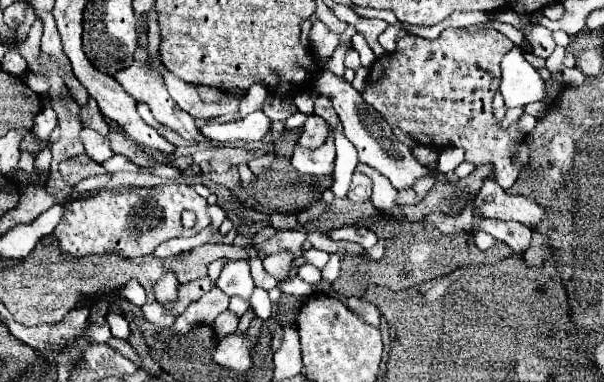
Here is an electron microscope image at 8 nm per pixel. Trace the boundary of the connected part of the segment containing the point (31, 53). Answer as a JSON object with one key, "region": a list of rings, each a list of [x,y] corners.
{"region":[[[37,19],[35,25],[31,27],[31,31],[29,31],[27,41],[17,43],[16,49],[25,58],[28,65],[40,54],[41,33],[43,33],[43,25],[41,25],[41,21]]]}

